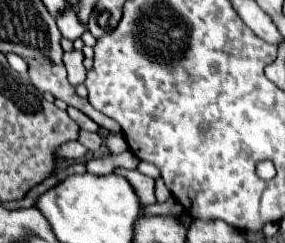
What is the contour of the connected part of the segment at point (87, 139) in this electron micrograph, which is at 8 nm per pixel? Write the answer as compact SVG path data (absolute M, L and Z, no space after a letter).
M80 129L80 135L78 135L78 141L88 149L88 151L96 151L100 145L102 145L102 139L98 133L88 133L88 131L82 131Z

